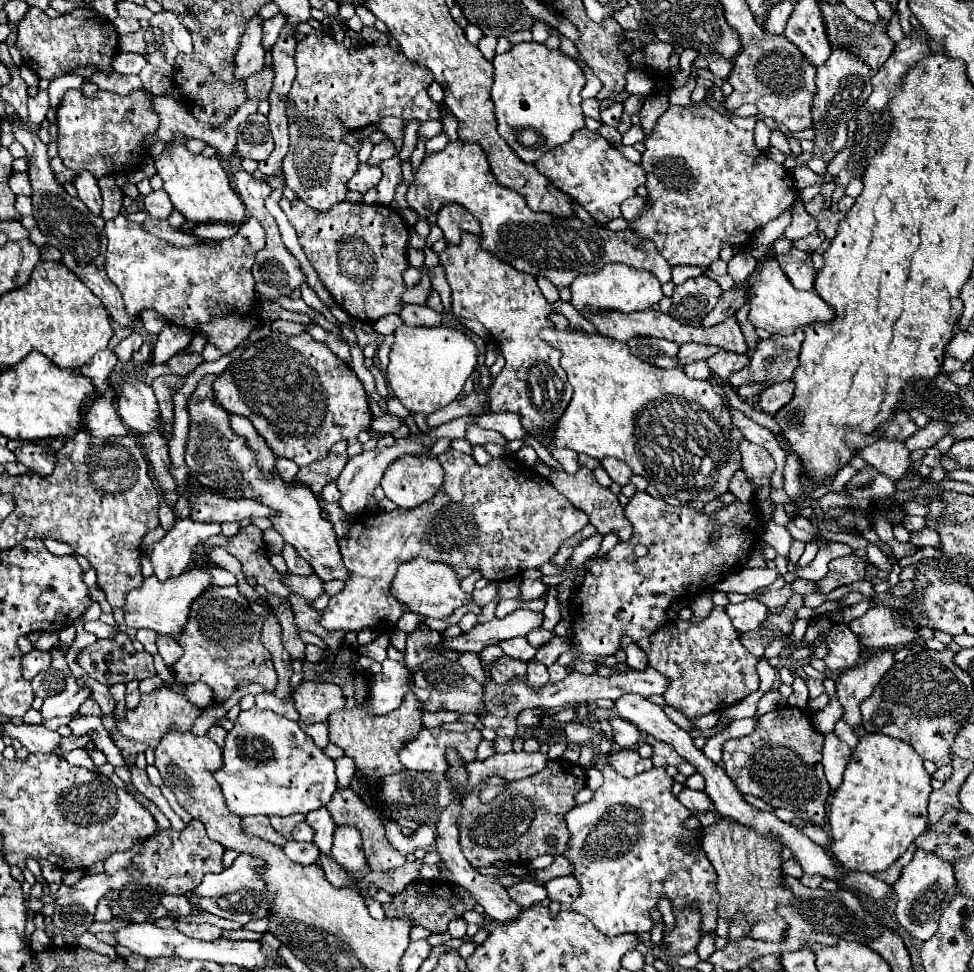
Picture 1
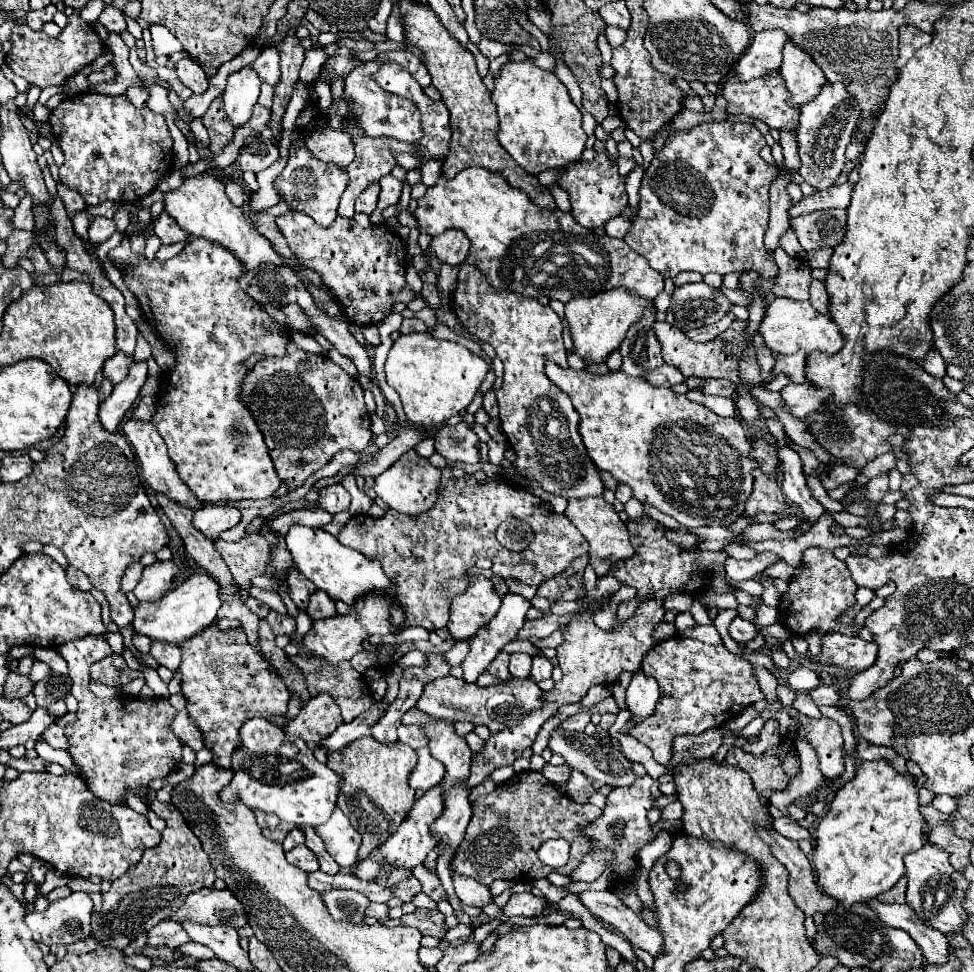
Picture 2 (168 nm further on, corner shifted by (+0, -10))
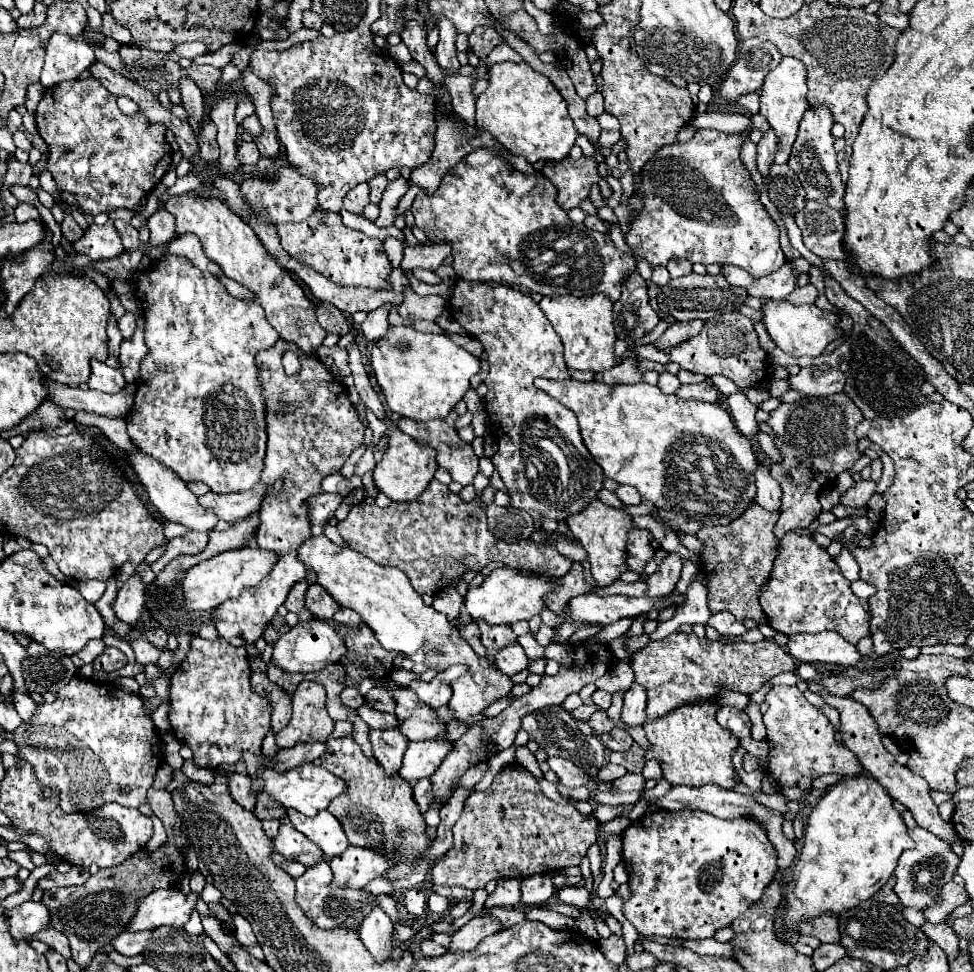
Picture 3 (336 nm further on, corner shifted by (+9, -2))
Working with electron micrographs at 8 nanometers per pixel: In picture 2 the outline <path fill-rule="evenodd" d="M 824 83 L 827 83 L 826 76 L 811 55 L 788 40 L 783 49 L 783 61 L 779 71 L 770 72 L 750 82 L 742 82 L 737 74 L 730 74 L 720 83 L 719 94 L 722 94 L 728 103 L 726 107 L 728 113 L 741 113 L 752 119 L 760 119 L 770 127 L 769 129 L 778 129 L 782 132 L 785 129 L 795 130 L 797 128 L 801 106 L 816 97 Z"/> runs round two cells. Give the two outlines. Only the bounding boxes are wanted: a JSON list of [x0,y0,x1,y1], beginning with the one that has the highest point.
[[780,41,826,108],[719,70,801,130]]

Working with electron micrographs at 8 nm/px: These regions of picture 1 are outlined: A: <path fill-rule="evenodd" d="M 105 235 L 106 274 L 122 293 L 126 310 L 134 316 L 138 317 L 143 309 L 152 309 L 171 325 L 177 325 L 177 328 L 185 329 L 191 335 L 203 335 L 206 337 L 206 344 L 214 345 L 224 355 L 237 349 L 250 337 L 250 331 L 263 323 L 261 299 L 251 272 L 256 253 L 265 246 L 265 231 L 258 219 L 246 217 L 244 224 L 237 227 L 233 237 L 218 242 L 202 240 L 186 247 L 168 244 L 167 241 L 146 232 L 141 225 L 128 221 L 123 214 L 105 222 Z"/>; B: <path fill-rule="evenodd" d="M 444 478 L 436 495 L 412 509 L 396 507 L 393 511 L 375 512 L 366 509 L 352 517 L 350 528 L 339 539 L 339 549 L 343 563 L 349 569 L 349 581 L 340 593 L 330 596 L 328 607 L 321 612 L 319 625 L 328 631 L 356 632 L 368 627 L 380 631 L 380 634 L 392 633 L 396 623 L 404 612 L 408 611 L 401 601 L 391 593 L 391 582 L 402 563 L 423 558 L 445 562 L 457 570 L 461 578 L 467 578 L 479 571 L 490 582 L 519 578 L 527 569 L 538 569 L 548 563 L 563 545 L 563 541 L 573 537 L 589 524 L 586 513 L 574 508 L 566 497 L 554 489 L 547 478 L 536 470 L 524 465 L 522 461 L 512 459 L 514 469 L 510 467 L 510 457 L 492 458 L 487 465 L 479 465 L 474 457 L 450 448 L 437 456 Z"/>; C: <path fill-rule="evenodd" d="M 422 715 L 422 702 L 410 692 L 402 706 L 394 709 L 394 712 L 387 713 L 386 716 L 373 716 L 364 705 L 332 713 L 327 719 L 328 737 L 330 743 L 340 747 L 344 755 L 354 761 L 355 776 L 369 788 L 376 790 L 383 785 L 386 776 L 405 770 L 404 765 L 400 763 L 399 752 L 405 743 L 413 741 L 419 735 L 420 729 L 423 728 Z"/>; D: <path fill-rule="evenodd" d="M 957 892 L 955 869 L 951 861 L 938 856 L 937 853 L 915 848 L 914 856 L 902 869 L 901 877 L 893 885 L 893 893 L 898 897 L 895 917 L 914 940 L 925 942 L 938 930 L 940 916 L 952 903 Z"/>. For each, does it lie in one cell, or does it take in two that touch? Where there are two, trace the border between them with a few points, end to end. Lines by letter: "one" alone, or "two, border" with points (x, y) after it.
A: one
B: one
C: one
D: one

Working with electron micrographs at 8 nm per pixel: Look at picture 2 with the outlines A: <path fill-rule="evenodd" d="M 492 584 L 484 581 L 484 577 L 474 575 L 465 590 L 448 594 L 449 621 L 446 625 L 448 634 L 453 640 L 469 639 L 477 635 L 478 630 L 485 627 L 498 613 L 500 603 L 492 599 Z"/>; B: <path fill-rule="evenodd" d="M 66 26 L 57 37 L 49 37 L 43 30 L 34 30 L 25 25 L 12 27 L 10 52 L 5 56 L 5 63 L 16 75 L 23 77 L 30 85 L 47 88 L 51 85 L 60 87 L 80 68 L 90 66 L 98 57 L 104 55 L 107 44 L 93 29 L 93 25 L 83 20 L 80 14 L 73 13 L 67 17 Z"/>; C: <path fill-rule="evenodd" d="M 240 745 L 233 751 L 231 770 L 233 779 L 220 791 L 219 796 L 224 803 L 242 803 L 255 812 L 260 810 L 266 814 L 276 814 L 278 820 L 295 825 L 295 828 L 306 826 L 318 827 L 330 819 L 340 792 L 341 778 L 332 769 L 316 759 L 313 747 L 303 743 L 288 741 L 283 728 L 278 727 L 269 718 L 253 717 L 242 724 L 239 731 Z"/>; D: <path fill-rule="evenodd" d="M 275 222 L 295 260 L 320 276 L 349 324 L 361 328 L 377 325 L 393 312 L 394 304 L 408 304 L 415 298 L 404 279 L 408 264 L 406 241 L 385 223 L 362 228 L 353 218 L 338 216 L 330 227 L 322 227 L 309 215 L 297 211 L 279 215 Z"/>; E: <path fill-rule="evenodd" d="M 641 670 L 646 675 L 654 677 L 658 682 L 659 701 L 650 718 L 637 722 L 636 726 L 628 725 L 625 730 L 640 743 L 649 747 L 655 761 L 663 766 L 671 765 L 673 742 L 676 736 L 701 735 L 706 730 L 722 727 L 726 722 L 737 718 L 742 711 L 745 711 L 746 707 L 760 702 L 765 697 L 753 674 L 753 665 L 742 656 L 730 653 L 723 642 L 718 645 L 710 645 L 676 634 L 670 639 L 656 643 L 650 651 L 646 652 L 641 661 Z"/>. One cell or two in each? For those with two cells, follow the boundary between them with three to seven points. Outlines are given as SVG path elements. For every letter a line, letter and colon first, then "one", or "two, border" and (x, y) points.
A: one
B: one
C: one
D: one
E: one

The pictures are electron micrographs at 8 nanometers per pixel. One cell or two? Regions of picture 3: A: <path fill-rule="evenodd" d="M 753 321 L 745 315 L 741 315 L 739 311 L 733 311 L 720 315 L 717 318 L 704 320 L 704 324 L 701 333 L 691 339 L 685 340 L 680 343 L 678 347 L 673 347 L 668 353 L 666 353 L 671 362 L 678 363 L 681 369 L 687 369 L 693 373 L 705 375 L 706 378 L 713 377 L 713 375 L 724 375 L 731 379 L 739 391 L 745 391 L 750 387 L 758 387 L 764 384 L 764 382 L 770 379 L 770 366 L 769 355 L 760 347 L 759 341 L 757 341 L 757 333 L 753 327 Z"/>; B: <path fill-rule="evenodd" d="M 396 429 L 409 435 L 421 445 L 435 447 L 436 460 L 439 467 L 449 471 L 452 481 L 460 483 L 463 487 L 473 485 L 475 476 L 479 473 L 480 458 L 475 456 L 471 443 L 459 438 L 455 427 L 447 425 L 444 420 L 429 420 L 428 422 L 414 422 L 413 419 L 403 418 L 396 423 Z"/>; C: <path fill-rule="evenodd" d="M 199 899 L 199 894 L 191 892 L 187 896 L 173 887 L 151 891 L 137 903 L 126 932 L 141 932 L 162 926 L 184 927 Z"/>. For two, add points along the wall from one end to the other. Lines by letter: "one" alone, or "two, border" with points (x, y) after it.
A: one
B: one
C: one

